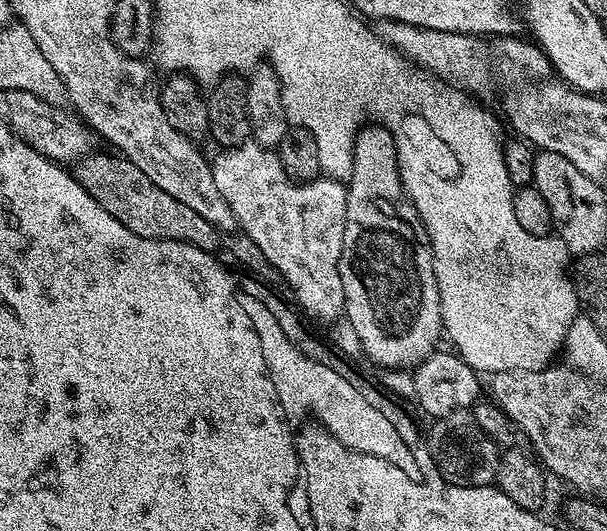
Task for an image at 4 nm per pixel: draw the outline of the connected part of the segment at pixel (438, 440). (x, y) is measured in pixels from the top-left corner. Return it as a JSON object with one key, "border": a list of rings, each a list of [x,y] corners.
{"border":[[[460,409],[446,417],[436,418],[432,424],[429,429],[428,452],[447,483],[459,487],[489,487],[496,482],[498,442],[489,437],[487,431],[479,427],[479,423],[475,423],[470,410]]]}

